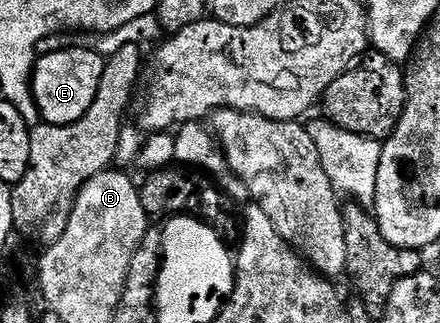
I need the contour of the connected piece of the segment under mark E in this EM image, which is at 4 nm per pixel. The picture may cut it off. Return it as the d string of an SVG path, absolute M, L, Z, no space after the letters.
M59 48L38 57L31 73L30 99L35 100L38 119L45 124L72 124L82 118L97 98L97 86L101 86L104 57L91 48Z

